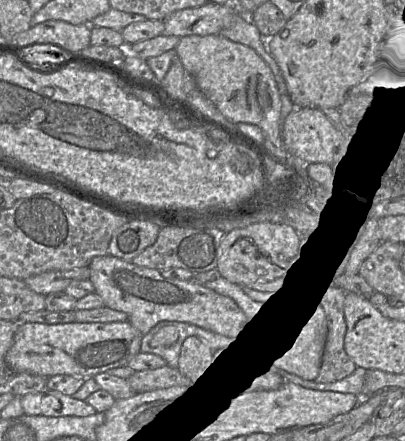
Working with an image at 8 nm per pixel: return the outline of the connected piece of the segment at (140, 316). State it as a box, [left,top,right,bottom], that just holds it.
[88,254,250,336]

